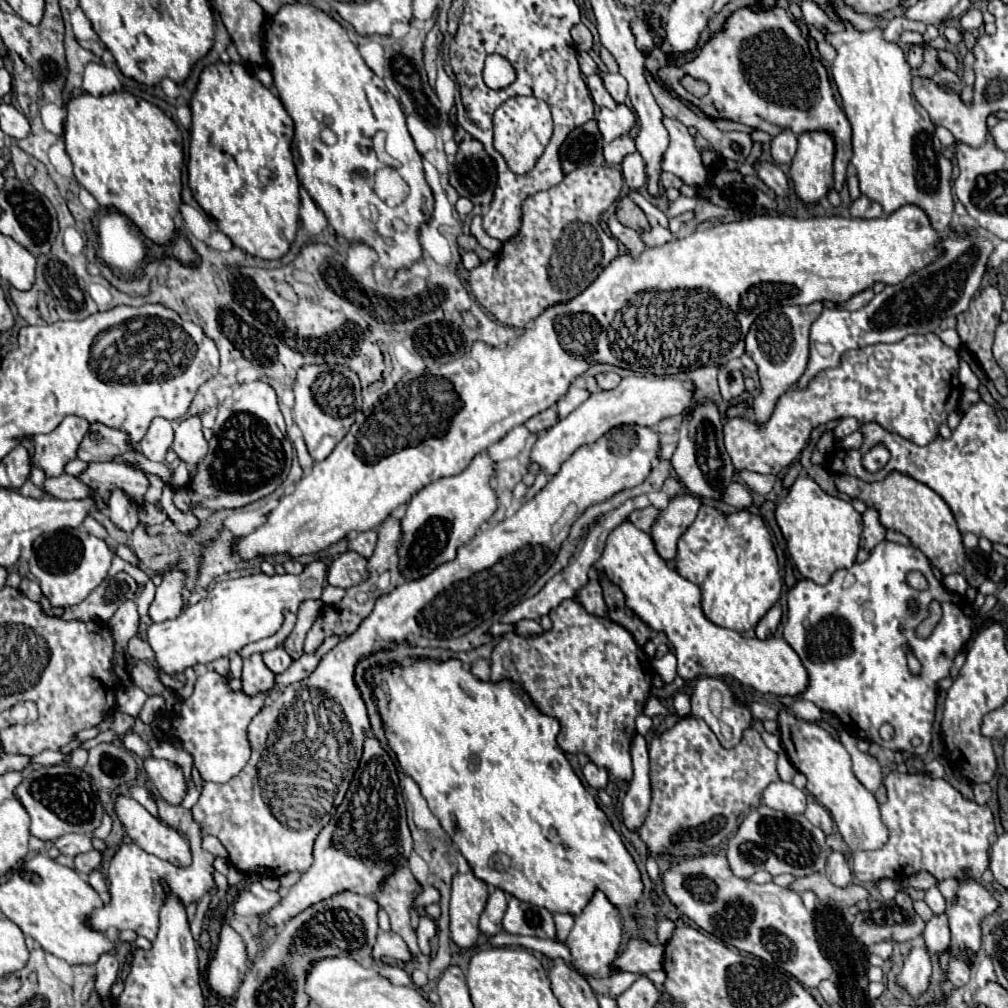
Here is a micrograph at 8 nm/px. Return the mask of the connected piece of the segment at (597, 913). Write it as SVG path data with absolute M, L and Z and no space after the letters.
M595 890L593 898L583 908L583 912L579 916L575 916L575 926L573 926L571 934L567 936L565 944L571 950L573 968L577 972L581 972L585 976L595 976L595 978L609 976L613 972L609 966L621 946L621 912L619 912L619 908L615 904L611 904L611 900L601 890Z

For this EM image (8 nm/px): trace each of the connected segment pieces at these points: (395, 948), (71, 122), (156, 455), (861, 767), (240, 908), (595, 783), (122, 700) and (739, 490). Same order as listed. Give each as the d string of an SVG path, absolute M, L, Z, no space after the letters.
M393 930L379 932L377 934L377 942L375 942L375 948L373 948L373 956L375 958L389 956L389 958L395 958L395 960L405 962L405 964L409 964L413 960L411 958L411 952L407 950L407 944Z
M119 90L119 92L109 92L109 94L101 94L101 96L93 96L89 92L83 92L79 96L73 96L69 98L67 102L67 118L65 118L65 130L63 130L63 142L65 142L65 150L73 162L73 172L75 172L75 178L77 182L89 190L97 202L101 206L115 206L119 212L123 212L135 226L141 228L141 232L151 238L153 242L157 244L167 244L173 236L173 230L175 230L175 224L173 224L173 216L175 212L179 210L179 204L181 204L181 168L183 168L183 138L181 138L181 132L177 128L177 124L155 104L147 102L147 100L141 100L137 96L133 96L131 92L127 90Z
M155 418L137 448L141 448L143 456L149 458L151 462L165 462L165 454L171 442L173 442L171 422L165 418Z
M841 732L841 742L845 744L845 748L849 750L851 758L853 758L853 772L857 776L857 780L869 790L869 792L877 792L877 788L881 786L881 780L883 780L883 774L881 774L881 766L879 762L871 756L871 754L865 754L857 748L857 740L847 734L847 732Z
M255 880L255 882L251 882L247 886L247 890L243 890L235 898L233 912L235 912L235 916L241 916L241 918L253 918L253 916L259 916L259 914L269 912L279 900L281 900L279 892L265 890L261 886L261 882Z
M587 762L587 764L583 766L583 776L585 776L587 784L589 784L591 788L595 788L595 790L605 788L605 784L607 784L607 780L609 780L607 770L601 768L601 766L595 766L593 762Z
M137 686L123 688L117 694L117 710L125 712L129 716L139 716L145 700L147 700L147 694L141 688L137 688Z
M733 482L727 492L723 494L723 502L727 502L729 506L733 508L739 508L739 510L747 510L753 506L753 498L751 498L751 490L745 486L745 484L739 484L739 482Z

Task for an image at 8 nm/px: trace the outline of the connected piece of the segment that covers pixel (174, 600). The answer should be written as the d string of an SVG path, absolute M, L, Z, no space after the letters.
M171 566L163 574L163 582L157 586L155 600L149 608L153 622L165 622L177 618L183 608L183 590L185 590L185 572L177 566Z

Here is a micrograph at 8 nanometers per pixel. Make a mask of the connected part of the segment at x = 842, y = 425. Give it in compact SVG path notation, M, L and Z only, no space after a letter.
M841 418L839 424L837 424L837 428L833 430L833 436L835 436L837 440L841 440L841 438L849 436L851 432L855 432L857 428L859 428L859 422L857 422L855 418Z

